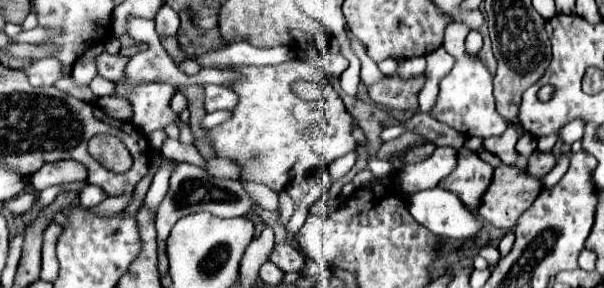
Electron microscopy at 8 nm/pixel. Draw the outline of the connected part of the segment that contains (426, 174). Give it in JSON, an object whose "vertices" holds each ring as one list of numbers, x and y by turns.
{"vertices":[[451,145,437,147,435,153,429,159,425,159,423,163,405,167,399,175,397,187,401,187,401,191,405,191,405,195,413,195,417,191,439,185,439,181,445,179,457,167,457,155,459,155,459,149,455,149]]}

